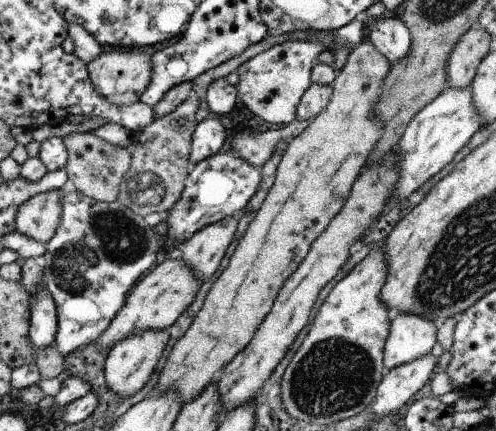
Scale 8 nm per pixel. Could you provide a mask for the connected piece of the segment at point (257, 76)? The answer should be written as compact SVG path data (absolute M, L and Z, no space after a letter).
M302 39L278 43L241 64L237 74L237 96L246 108L269 124L287 124L296 119L296 107L303 92L312 84L310 71L317 56L327 50L320 41Z

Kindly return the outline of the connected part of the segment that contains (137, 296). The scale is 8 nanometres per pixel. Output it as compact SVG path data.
M172 256L160 259L133 286L121 309L113 316L111 323L96 339L98 350L109 351L117 342L141 332L141 330L163 330L171 326L177 316L189 308L201 282L195 280L193 270Z

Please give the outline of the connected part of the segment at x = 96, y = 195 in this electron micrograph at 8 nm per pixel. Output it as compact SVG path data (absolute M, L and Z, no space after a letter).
M71 133L62 138L67 152L65 164L68 186L95 201L111 203L117 200L121 180L129 169L130 149L104 142L91 133Z

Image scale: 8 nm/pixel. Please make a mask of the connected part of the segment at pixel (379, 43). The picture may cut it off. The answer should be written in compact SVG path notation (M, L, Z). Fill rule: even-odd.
M394 17L375 18L366 24L365 38L369 39L391 66L401 61L411 49L409 31Z

